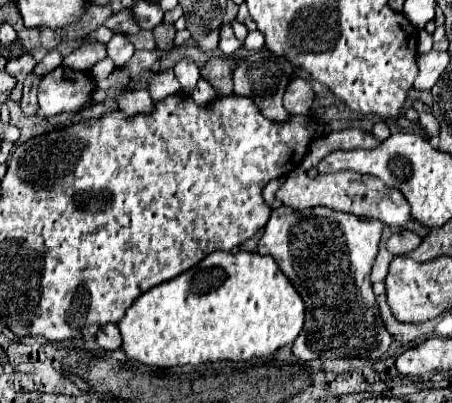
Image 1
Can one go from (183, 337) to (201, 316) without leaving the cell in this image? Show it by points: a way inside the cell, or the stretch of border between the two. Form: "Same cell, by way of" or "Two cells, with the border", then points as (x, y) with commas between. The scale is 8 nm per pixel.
Same cell, by way of (193, 331)

